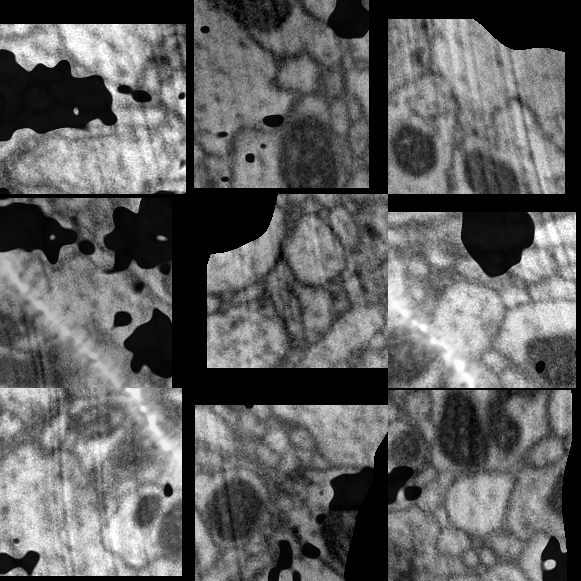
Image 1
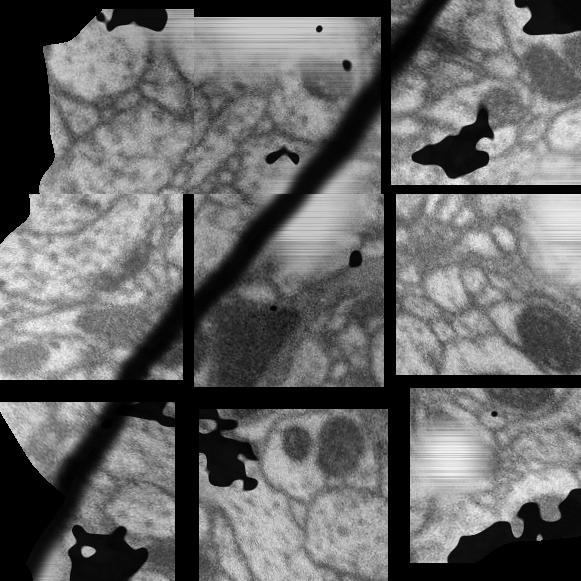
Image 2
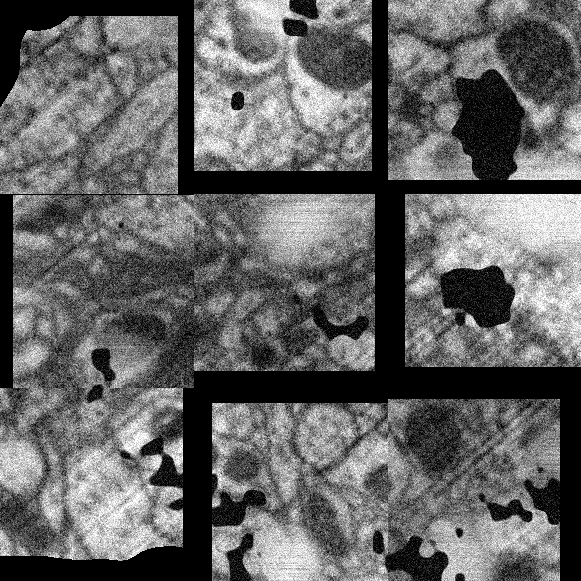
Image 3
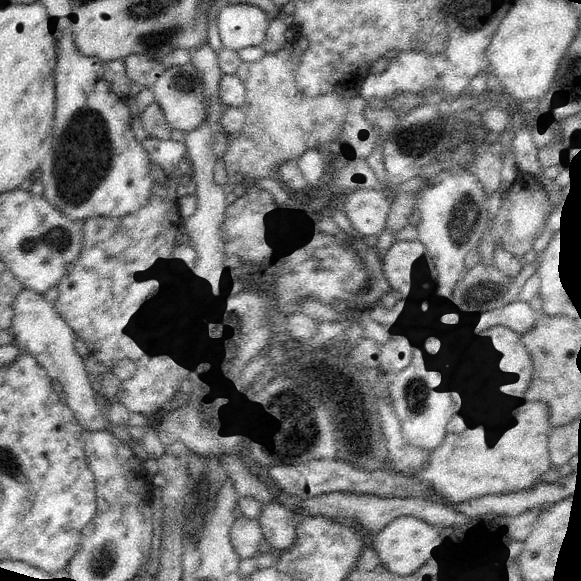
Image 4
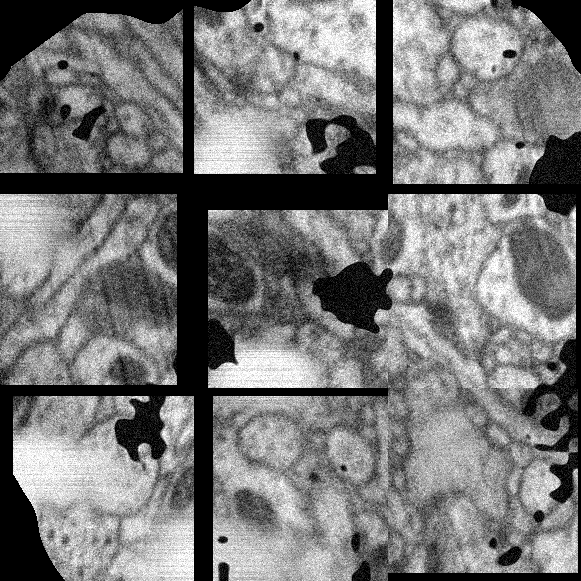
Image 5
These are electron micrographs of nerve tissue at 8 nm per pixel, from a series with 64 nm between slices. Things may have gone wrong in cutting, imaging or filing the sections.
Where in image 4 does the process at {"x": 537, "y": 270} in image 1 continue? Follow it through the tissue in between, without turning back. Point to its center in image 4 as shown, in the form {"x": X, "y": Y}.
{"x": 366, "y": 209}

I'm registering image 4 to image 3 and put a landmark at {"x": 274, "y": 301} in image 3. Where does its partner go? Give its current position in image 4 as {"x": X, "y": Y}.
{"x": 309, "y": 272}

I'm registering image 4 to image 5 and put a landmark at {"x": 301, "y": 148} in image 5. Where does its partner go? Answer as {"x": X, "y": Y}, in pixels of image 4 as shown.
{"x": 142, "y": 396}

